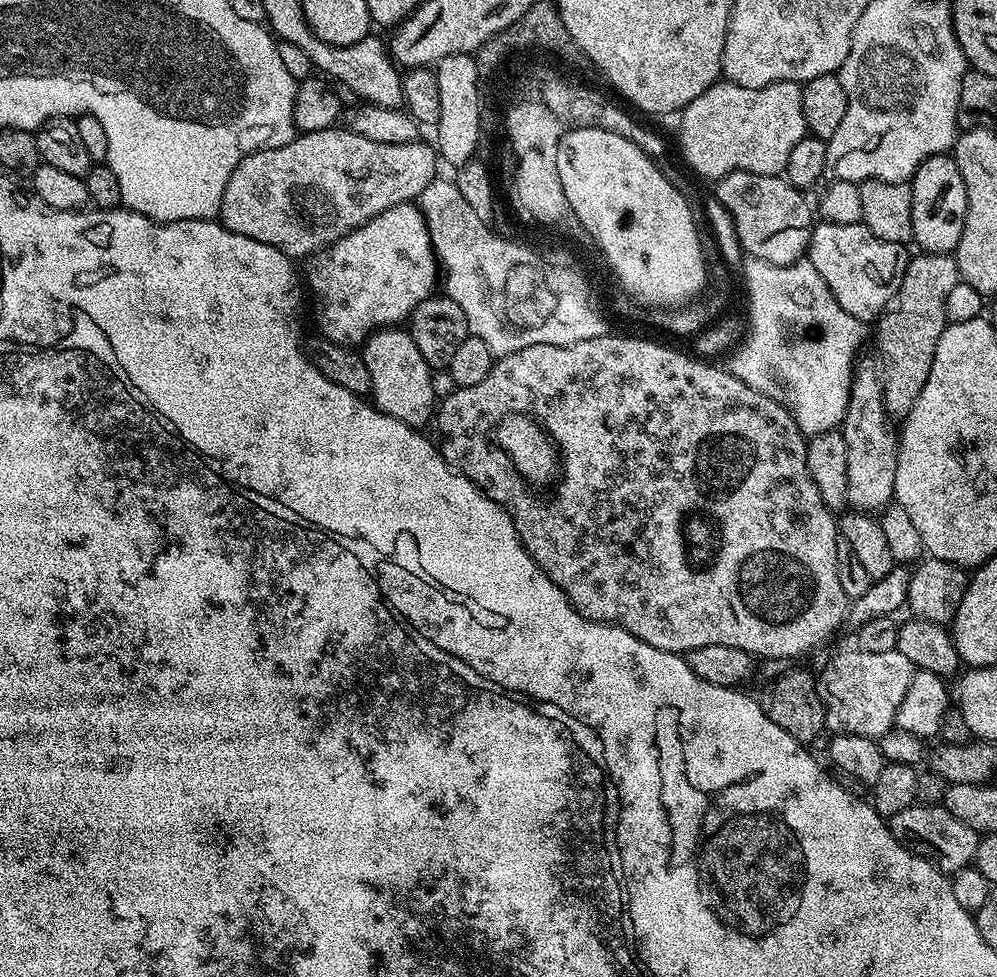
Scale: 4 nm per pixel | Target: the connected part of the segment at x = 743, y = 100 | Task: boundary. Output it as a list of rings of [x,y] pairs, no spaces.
[[[779,80],[761,88],[747,88],[731,82],[717,82],[685,107],[680,119],[680,152],[700,176],[715,182],[731,172],[753,172],[779,176],[788,167],[790,152],[808,132],[804,117],[804,93],[795,80]]]

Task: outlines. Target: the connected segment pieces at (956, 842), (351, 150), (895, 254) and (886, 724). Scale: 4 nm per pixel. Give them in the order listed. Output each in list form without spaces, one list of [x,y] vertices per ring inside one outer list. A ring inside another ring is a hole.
[[[912,804],[890,818],[894,838],[901,840],[915,855],[926,858],[945,874],[955,874],[975,861],[981,833],[975,832],[962,818],[954,818],[950,810],[938,804]]]
[[[344,126],[305,132],[297,137],[289,144],[277,143],[246,157],[234,170],[218,213],[219,223],[234,234],[274,246],[293,258],[308,256],[311,252],[323,253],[347,232],[364,227],[366,221],[380,216],[390,206],[415,201],[438,176],[437,153],[429,145],[428,149],[424,142],[370,142],[370,138],[362,138]]]
[[[820,222],[813,227],[806,258],[814,266],[814,270],[818,270],[818,274],[822,276],[822,282],[826,282],[838,306],[842,306],[842,310],[846,310],[846,314],[850,314],[856,320],[867,322],[872,319],[875,321],[887,309],[896,296],[898,286],[902,286],[902,278],[906,274],[906,266],[910,259],[908,251],[905,245],[882,242],[882,238],[875,236],[863,222],[858,224]]]
[[[853,650],[853,652],[840,652],[824,668],[824,673],[819,673],[818,683],[820,696],[824,699],[826,724],[829,729],[837,733],[849,732],[859,736],[879,738],[893,728],[898,714],[898,706],[902,706],[902,698],[906,698],[906,690],[910,690],[912,673],[914,669],[910,658],[901,652],[887,652],[886,654],[870,654]]]

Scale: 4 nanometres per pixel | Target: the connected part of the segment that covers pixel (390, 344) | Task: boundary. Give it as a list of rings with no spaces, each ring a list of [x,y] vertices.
[[[404,326],[377,329],[365,339],[362,355],[372,379],[371,403],[390,418],[398,418],[417,430],[423,429],[423,424],[433,419],[438,397],[432,385],[434,369],[422,358],[411,331]]]

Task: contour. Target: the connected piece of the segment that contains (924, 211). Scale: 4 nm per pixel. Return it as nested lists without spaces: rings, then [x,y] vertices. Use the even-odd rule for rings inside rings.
[[[951,155],[931,156],[918,166],[910,181],[912,190],[912,239],[921,253],[955,253],[966,226],[966,182],[958,174],[958,166]]]

